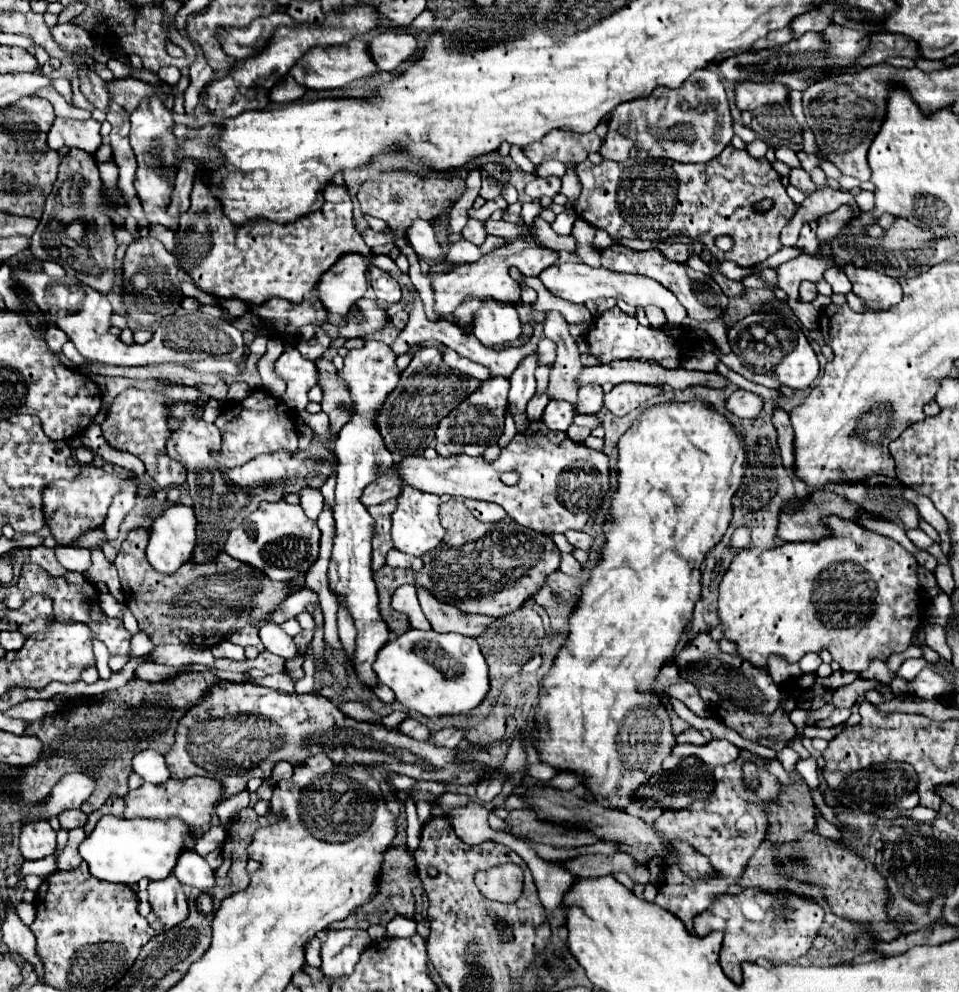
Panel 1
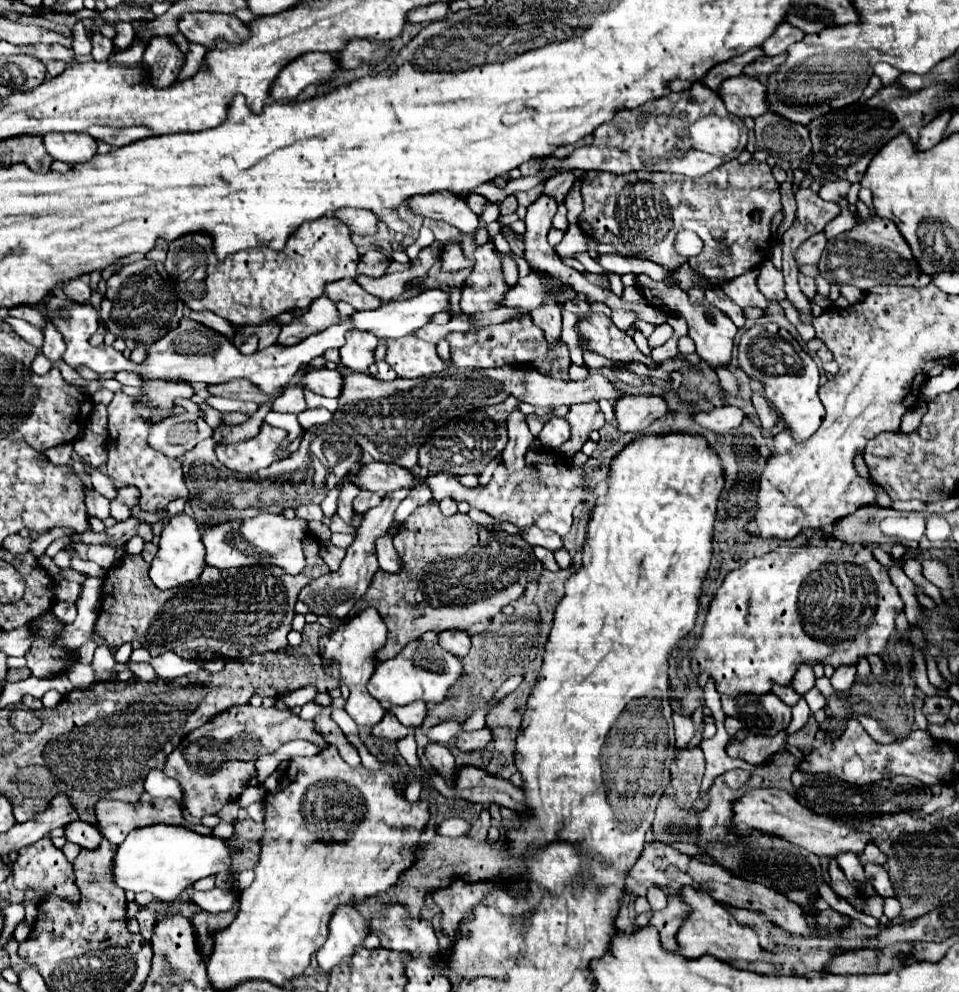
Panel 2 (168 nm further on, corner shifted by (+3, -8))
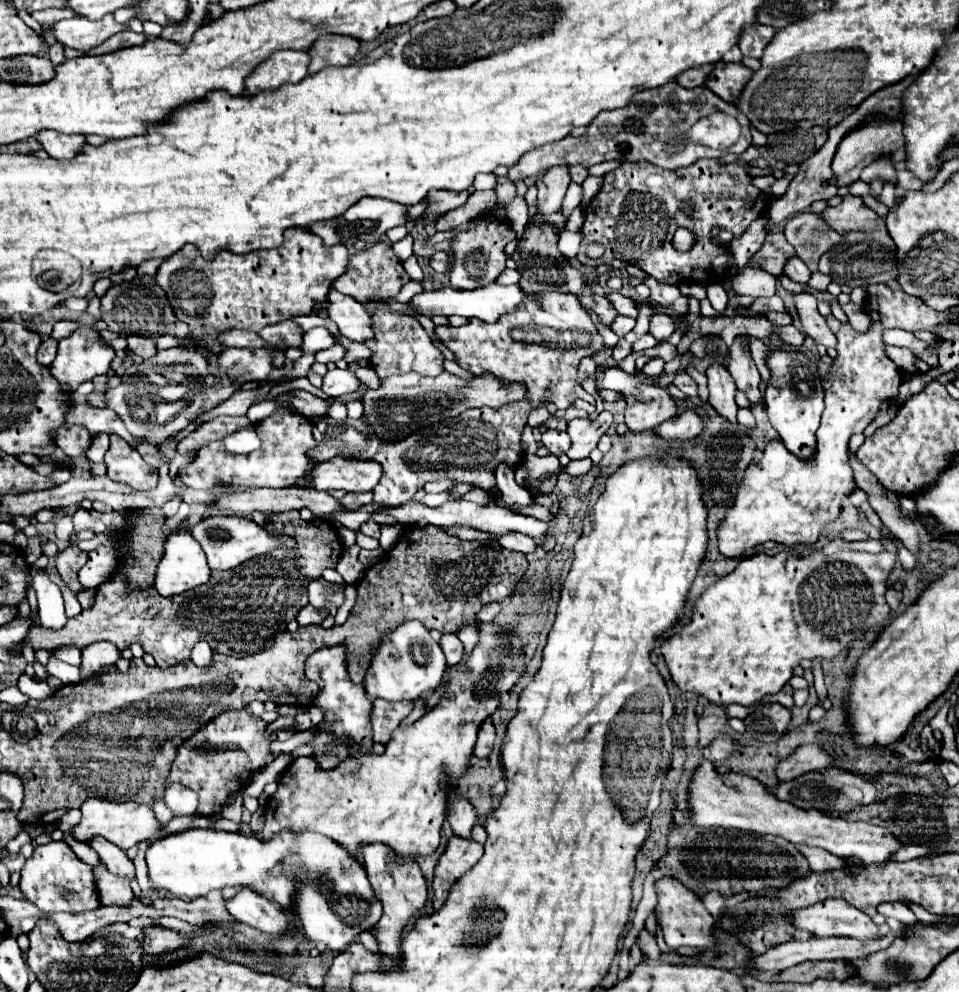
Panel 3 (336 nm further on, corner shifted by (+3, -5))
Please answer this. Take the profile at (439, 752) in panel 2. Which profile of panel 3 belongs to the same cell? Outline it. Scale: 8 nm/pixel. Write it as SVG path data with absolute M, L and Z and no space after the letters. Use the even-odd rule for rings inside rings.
M453 792L453 796L449 798L447 820L449 820L455 836L471 838L471 828L477 820L477 814L475 814L475 808L471 806L471 802L467 798L459 796L459 792Z

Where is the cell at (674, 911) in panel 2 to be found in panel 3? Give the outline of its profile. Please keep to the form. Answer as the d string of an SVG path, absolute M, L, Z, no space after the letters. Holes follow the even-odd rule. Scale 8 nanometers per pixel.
M641 930L639 936L637 936L637 946L641 948L643 956L649 960L649 962L657 962L661 952L659 952L659 946L655 942L655 938L647 932L647 930Z

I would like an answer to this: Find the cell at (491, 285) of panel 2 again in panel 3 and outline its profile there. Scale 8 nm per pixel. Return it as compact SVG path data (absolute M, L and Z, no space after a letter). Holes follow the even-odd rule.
M483 212L475 218L471 218L475 226L467 232L459 232L451 240L451 286L457 290L473 290L485 284L495 282L495 278L505 270L505 244L515 240L517 234L511 228L509 222L497 220L489 212Z

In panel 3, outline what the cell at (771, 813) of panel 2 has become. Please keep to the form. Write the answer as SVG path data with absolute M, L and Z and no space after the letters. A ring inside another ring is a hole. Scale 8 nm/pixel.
M703 760L693 772L689 786L689 818L695 826L723 826L737 828L755 834L781 836L793 844L819 846L841 858L857 858L865 866L883 866L903 846L903 842L887 828L873 826L869 822L849 822L843 818L825 816L819 810L801 810L789 802L775 798L761 782L745 774L719 774L713 762Z

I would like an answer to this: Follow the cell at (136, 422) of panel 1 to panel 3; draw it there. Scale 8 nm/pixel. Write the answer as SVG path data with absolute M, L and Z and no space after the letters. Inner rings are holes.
M111 436L111 448L105 454L105 466L111 480L127 484L133 490L155 488L159 480L157 470L151 470L141 454L119 436Z

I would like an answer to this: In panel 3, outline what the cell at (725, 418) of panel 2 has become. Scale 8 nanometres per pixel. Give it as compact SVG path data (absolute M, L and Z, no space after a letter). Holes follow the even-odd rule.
M685 410L681 416L675 416L667 422L661 422L653 428L653 432L663 440L687 440L695 438L703 430L703 420L693 412Z

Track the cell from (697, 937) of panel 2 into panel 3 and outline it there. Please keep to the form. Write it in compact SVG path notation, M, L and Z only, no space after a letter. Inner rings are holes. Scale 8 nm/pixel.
M663 876L661 880L655 882L657 890L657 906L653 908L657 916L657 924L661 926L663 940L667 942L669 948L677 950L681 946L691 946L691 948L717 948L717 942L713 938L713 928L715 928L715 918L705 910L701 898L693 894L689 888L685 888L681 882L677 882L671 876Z

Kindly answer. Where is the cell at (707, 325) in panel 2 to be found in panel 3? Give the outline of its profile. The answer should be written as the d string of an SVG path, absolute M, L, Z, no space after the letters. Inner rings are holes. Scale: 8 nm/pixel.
M713 358L715 362L709 366L707 370L707 378L709 378L709 404L715 408L715 412L719 416L723 416L725 420L737 424L737 404L735 404L735 382L731 378L731 374L727 372L725 364L719 362L721 358Z

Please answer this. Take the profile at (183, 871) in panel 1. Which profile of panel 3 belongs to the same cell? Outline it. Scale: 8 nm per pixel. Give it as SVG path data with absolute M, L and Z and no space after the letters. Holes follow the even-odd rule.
M239 890L237 896L227 902L227 910L239 922L271 936L283 936L285 930L289 930L285 910L253 890Z

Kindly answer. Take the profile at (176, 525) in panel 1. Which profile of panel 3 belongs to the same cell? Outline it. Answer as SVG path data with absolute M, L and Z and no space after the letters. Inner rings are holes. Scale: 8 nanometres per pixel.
M175 530L165 542L165 556L157 568L155 590L171 598L205 584L209 576L207 558L191 532Z

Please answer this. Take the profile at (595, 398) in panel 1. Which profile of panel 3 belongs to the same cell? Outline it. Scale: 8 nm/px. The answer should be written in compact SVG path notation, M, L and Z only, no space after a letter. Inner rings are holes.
M601 412L595 420L589 418L575 418L569 422L567 432L571 436L571 448L567 450L567 456L571 460L581 460L591 454L591 450L597 446L599 438L609 430L613 422L611 412Z

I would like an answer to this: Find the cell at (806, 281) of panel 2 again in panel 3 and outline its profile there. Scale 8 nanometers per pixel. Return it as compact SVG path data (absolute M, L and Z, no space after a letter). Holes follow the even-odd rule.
M797 256L787 260L787 264L785 264L785 268L783 268L783 274L785 274L789 280L793 280L793 282L801 282L801 284L805 284L805 282L809 280L809 276L811 276L809 268L807 268Z

